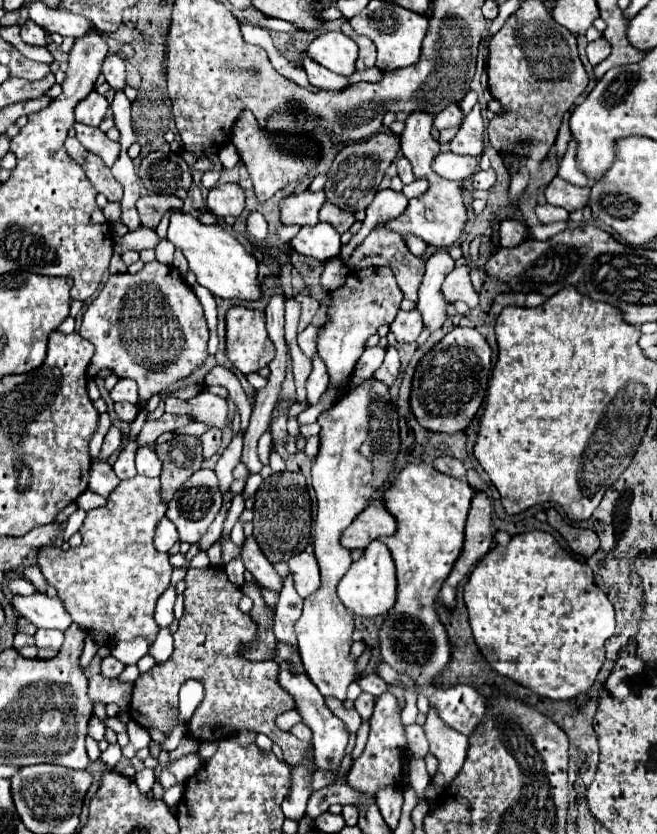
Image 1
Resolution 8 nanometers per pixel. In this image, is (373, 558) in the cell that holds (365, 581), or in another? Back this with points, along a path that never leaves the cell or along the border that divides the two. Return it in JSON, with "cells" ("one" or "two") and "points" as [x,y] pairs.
{"cells":"one","points":[[369,566]]}

